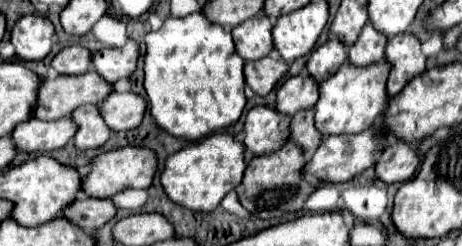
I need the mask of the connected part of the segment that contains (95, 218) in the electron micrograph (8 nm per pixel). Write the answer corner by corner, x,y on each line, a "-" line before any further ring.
79,196
73,204
69,204
63,210
63,216
71,220
73,224
81,226
83,230
99,230
103,224
107,224
111,218
115,218
117,208
111,200
91,198
91,196

